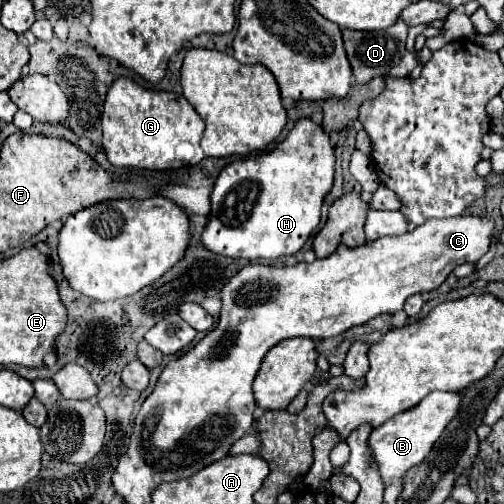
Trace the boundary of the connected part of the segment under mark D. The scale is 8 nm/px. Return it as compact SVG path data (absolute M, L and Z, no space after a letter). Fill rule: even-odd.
M396 21L390 29L376 31L376 33L366 33L366 31L350 31L342 29L342 39L344 39L344 49L348 55L348 61L352 65L352 75L358 83L368 83L376 75L388 75L388 71L398 65L406 51L406 37L408 37L408 27L402 21Z

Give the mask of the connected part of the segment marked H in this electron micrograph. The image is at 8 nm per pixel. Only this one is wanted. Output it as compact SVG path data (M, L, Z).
M302 117L294 123L288 137L278 143L272 153L262 153L258 157L238 159L222 169L214 183L212 191L212 213L210 221L202 233L202 243L206 249L226 257L244 257L244 259L280 259L294 255L302 249L310 233L320 223L320 211L326 193L334 183L334 147L330 135L322 125L314 123L308 117Z

